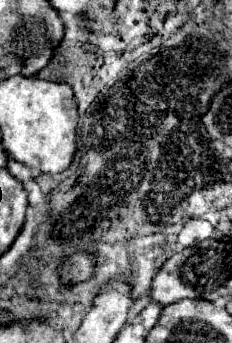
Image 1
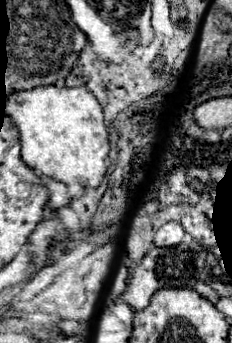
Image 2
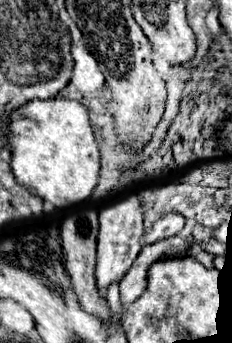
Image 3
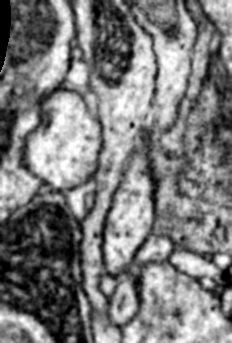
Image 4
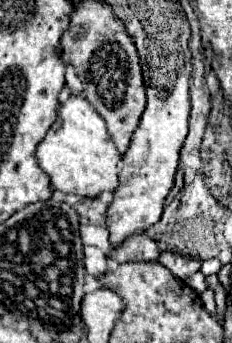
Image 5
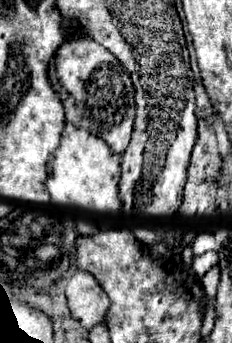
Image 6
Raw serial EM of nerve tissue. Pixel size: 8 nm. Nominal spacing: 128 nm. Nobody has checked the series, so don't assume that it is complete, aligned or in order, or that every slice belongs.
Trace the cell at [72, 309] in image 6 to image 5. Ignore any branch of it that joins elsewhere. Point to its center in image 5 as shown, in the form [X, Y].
[100, 309]

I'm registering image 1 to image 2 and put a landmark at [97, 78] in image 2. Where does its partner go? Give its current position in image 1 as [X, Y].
[79, 72]

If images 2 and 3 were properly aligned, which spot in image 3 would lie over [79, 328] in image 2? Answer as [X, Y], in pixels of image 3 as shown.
[55, 307]

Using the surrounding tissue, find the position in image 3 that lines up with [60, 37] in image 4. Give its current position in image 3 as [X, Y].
[64, 51]

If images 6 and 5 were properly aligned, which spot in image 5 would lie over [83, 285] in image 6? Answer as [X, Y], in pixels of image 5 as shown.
[83, 307]

